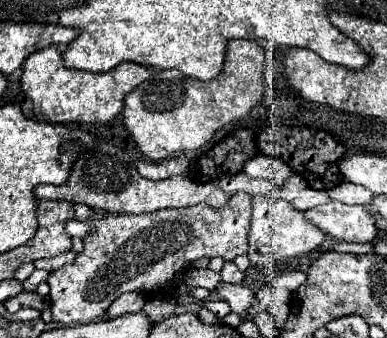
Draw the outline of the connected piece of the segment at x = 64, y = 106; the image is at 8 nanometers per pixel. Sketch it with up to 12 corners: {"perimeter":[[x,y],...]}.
{"perimeter":[[59,47],[23,63],[47,123],[107,123],[151,69],[65,69]]}

